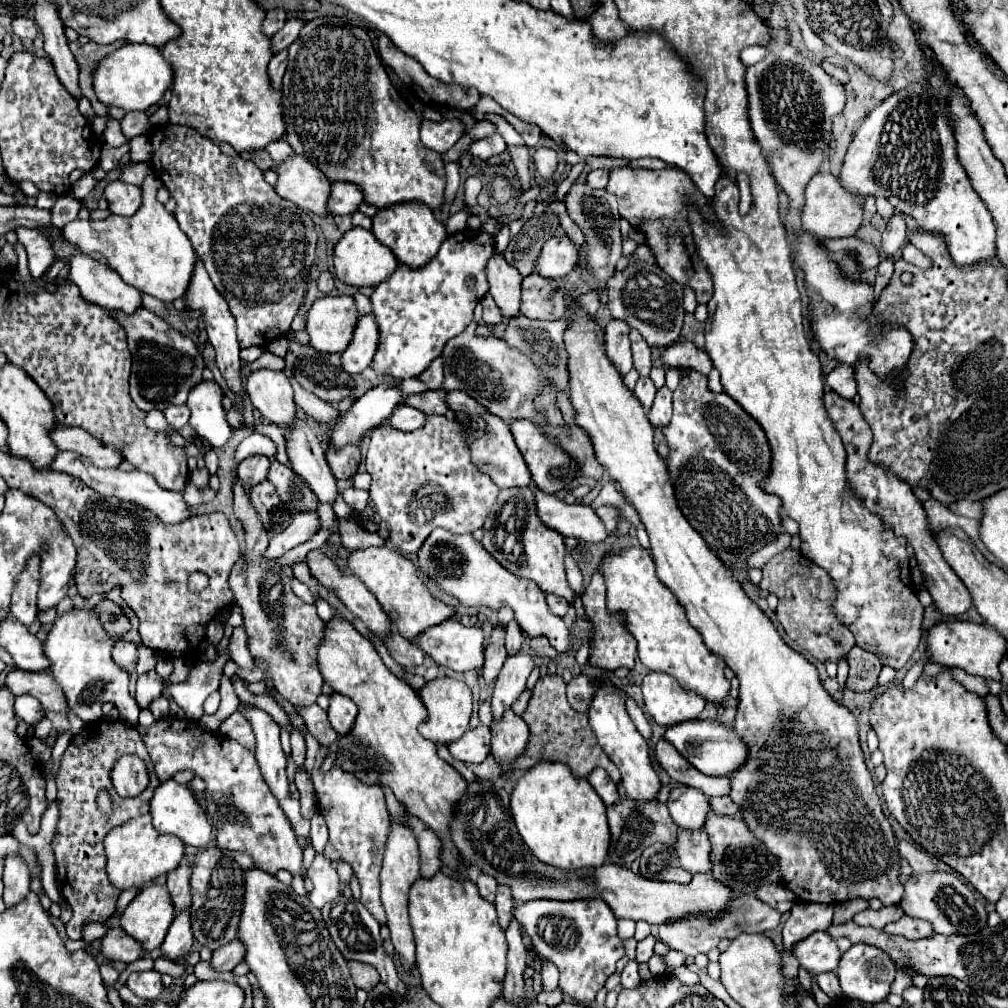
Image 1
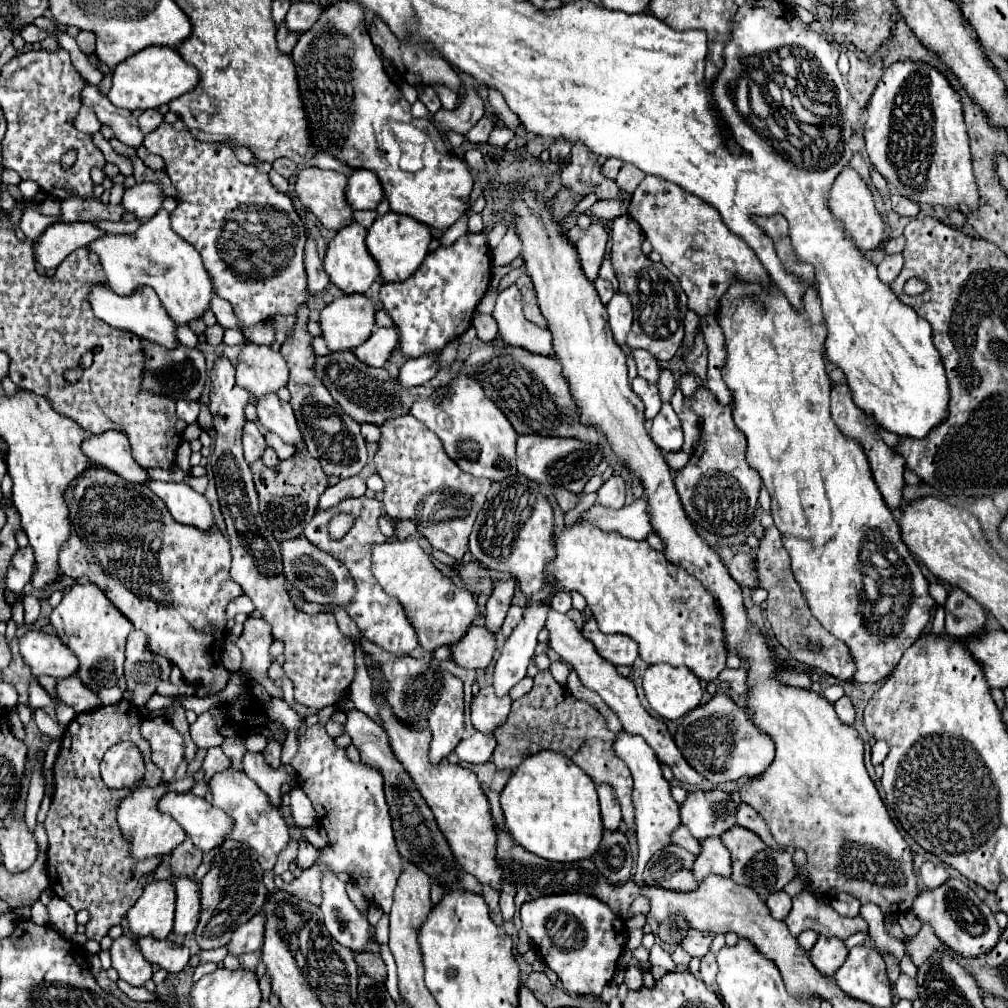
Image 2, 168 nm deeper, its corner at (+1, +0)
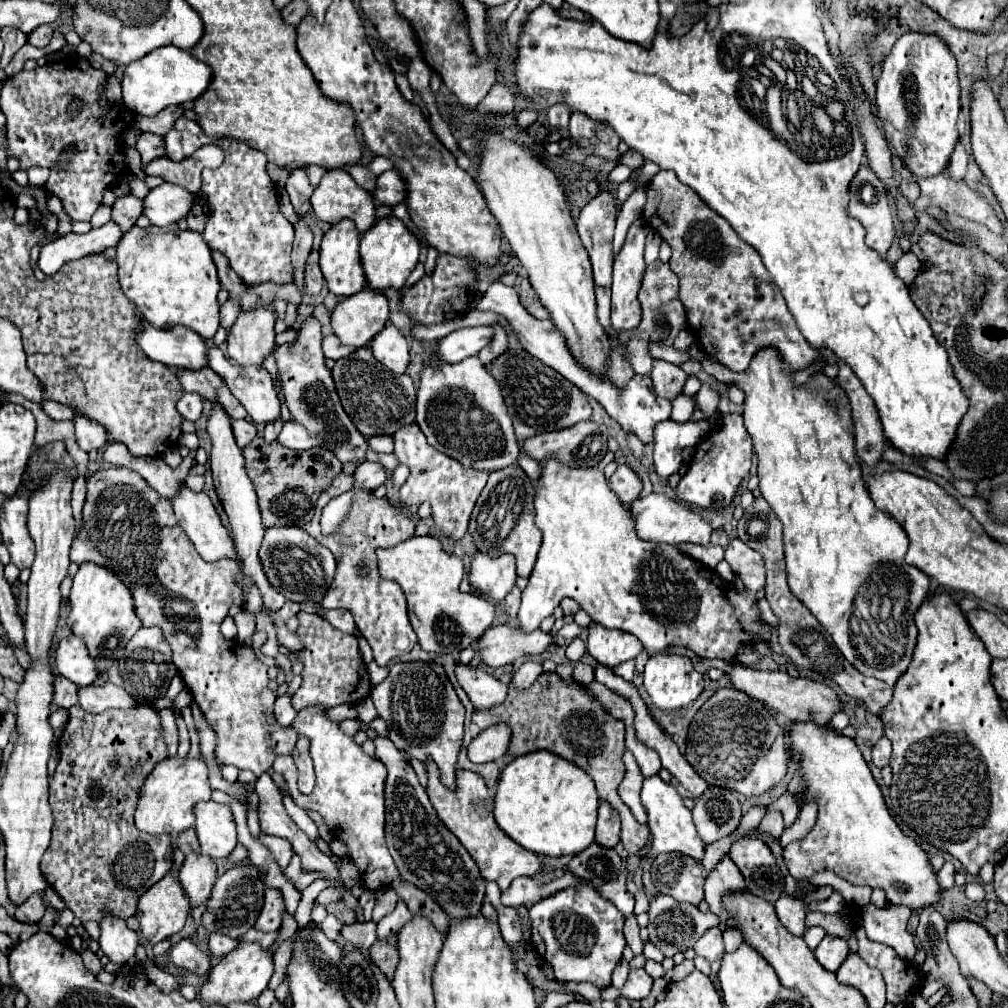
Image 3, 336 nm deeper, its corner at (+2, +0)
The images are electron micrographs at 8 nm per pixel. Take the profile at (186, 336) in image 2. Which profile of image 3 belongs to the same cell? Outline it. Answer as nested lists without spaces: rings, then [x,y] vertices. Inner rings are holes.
[[[217,346],[209,348],[209,366],[245,406],[253,422],[265,424],[281,416],[281,402],[271,386],[271,374],[265,368],[237,368]]]

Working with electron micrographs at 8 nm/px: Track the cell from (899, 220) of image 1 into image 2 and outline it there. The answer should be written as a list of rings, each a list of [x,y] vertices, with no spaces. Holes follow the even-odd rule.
[[[892,194],[892,210],[898,216],[906,216],[906,218],[916,218],[918,212],[920,212],[918,204],[912,204],[908,198],[898,196],[898,194]]]

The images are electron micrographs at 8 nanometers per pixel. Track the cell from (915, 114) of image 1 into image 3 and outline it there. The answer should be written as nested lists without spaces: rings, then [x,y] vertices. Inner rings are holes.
[[[905,32],[881,64],[877,78],[877,118],[895,156],[917,176],[941,172],[959,140],[959,82],[955,56],[941,36]]]

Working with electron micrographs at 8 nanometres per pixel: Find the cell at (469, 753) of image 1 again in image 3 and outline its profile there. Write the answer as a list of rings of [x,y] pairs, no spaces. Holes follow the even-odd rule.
[[[505,722],[495,724],[483,730],[477,738],[473,738],[473,742],[469,744],[469,760],[475,764],[493,762],[507,752],[509,740],[511,740],[511,728]]]

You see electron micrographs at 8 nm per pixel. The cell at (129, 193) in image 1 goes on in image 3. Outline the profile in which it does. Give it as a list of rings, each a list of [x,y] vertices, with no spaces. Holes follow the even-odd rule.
[[[165,182],[147,194],[143,204],[145,216],[151,220],[151,224],[169,226],[189,214],[195,204],[195,194],[181,186]]]

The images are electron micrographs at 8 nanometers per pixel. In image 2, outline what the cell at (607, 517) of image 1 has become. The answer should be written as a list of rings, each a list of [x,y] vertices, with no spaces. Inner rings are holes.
[[[612,476],[608,482],[604,482],[600,486],[600,490],[596,492],[596,502],[602,504],[602,506],[608,506],[608,508],[622,508],[624,502],[626,502],[626,484],[622,478],[616,478]]]

